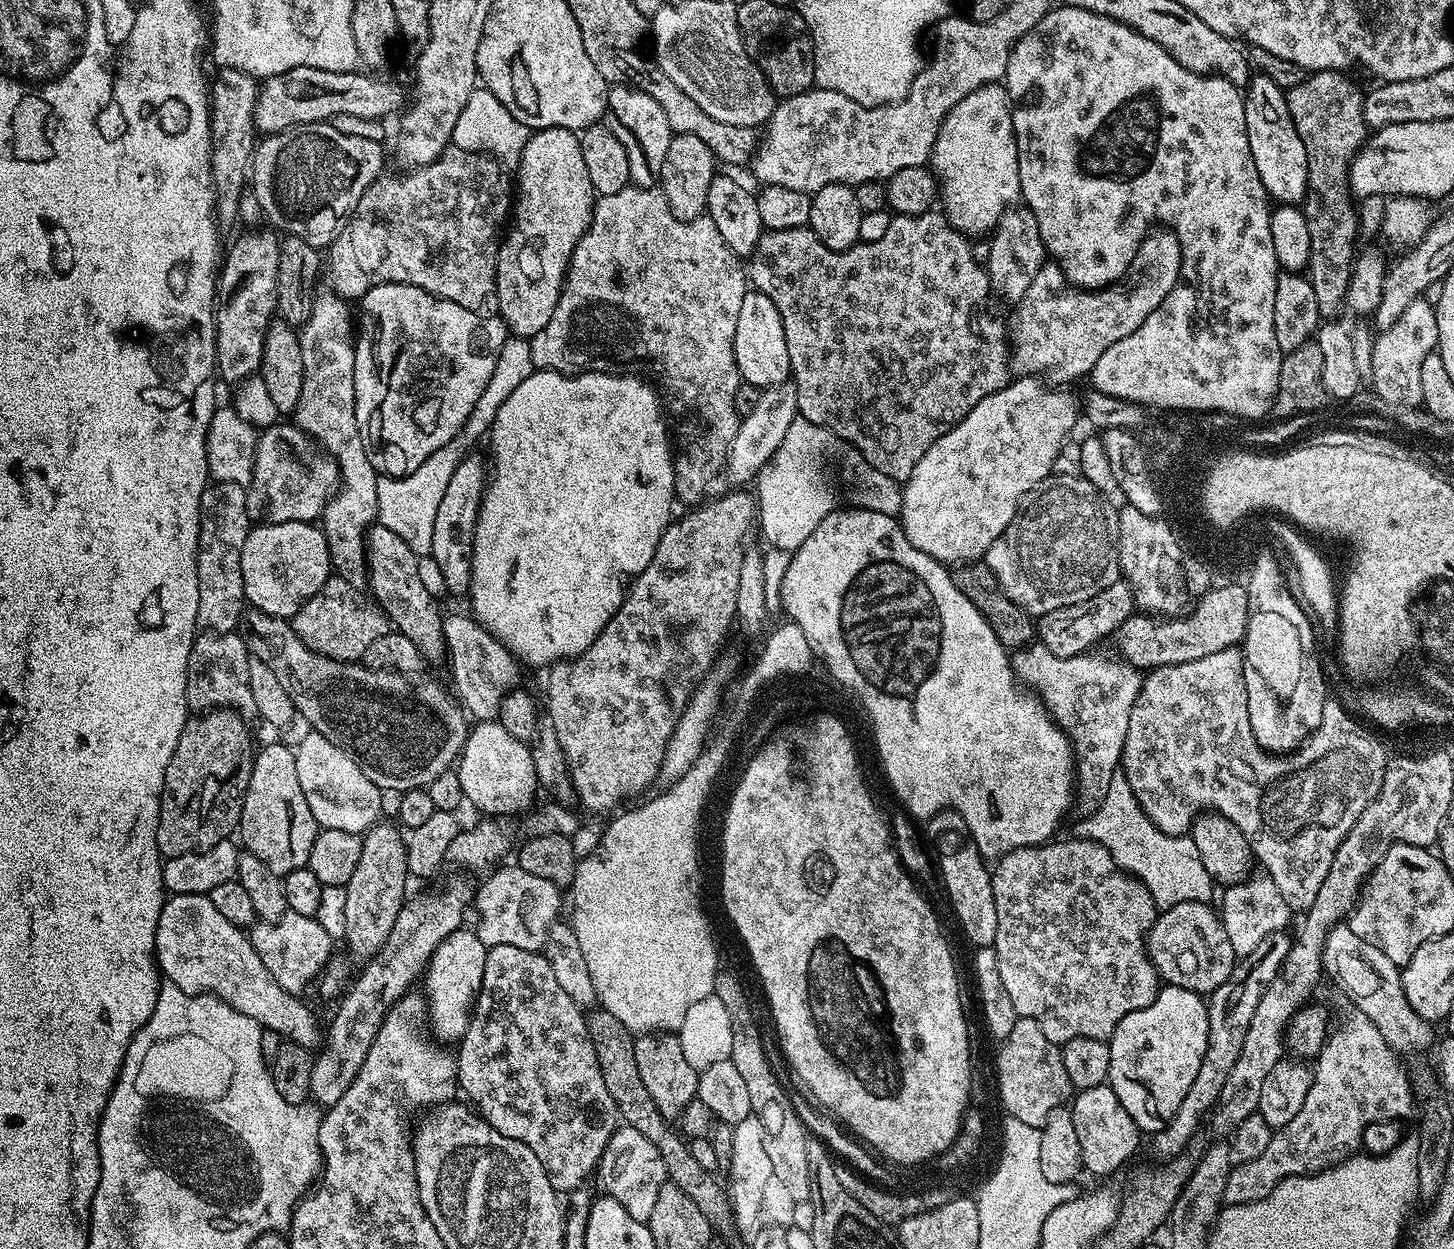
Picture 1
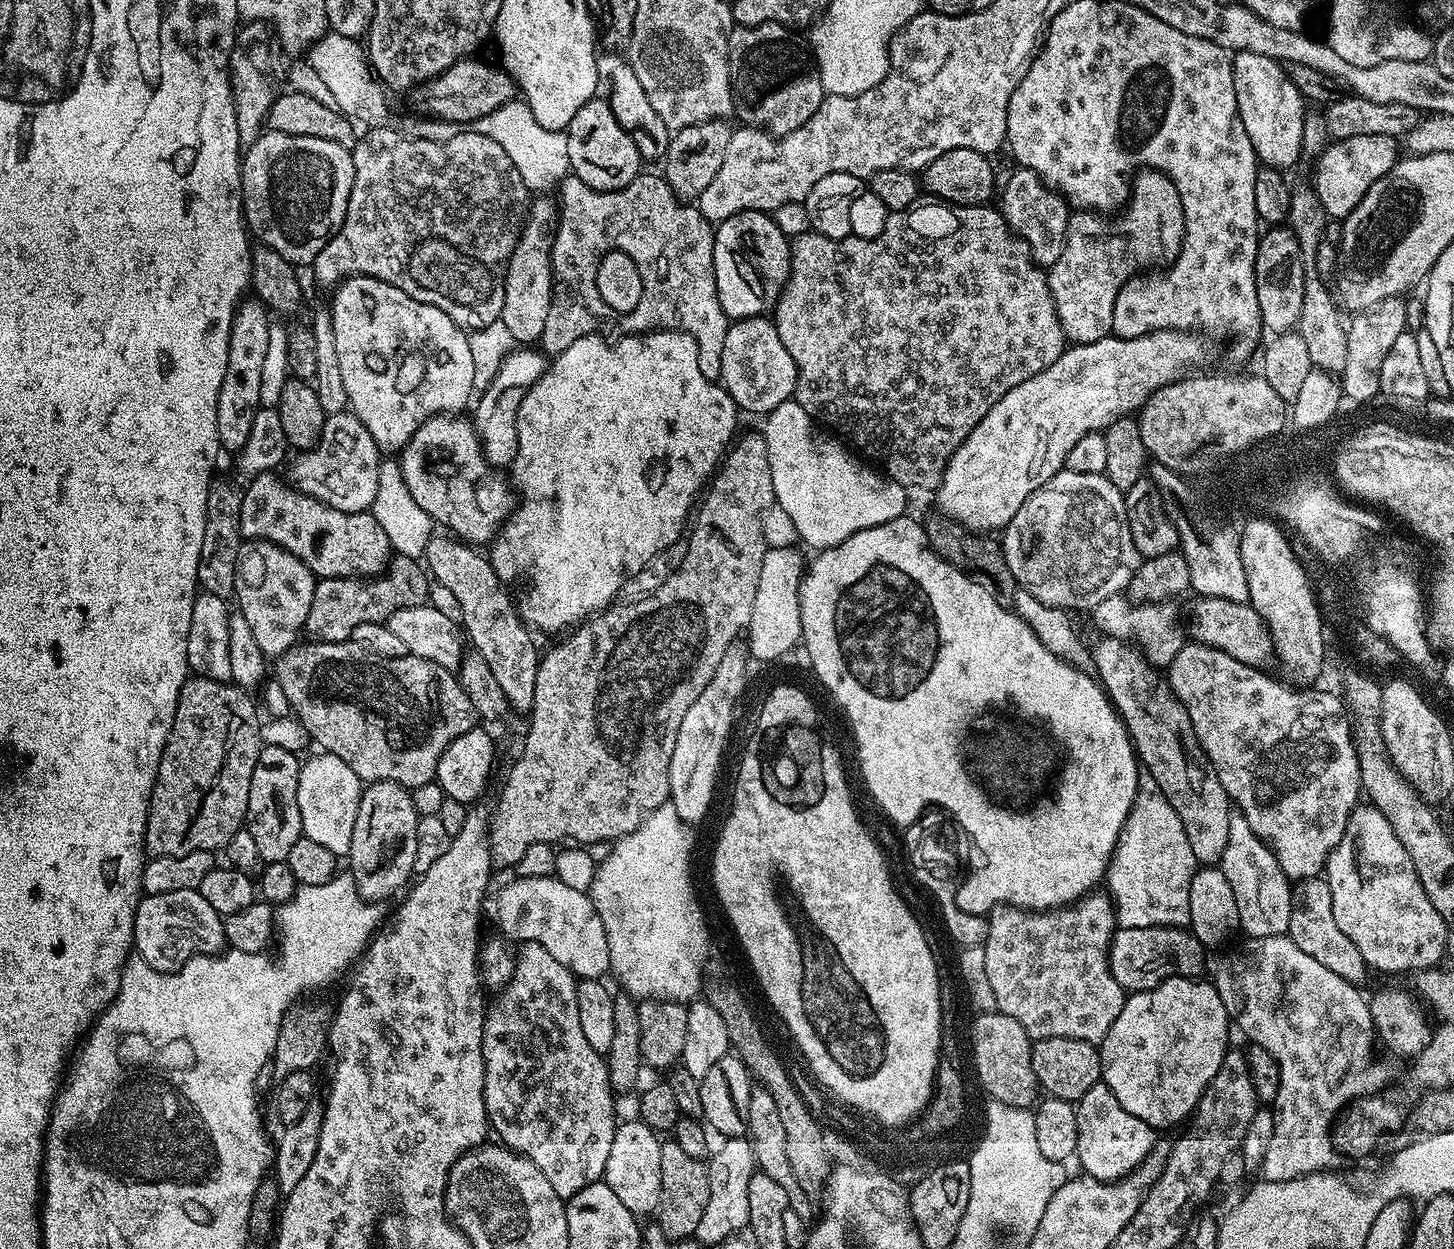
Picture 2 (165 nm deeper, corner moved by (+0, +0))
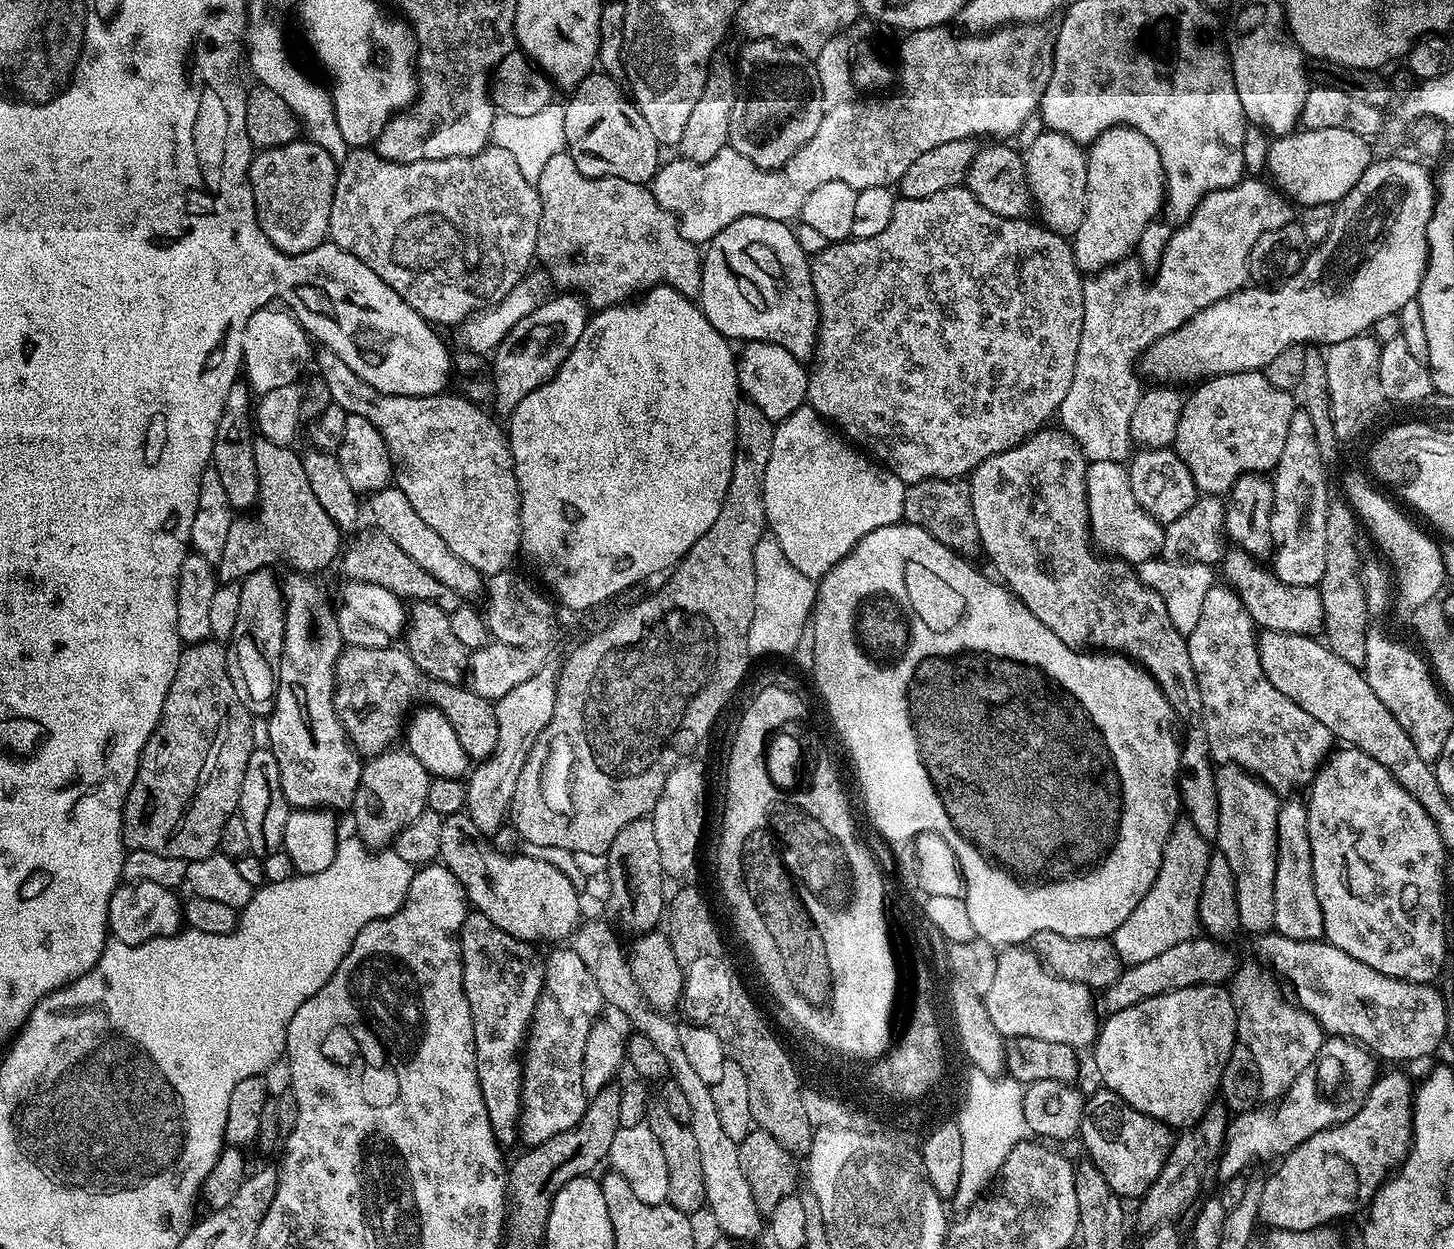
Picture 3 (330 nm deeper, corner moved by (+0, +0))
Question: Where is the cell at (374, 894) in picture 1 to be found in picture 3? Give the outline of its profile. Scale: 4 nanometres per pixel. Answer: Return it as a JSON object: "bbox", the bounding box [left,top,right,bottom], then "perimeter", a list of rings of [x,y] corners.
{"bbox":[350,746,429,850],"perimeter":[[[393,746],[365,759],[358,790],[350,805],[350,813],[356,819],[358,839],[373,850],[391,845],[414,816],[426,811],[429,779],[426,766],[422,766],[422,762],[418,762],[418,758],[404,746]]]}

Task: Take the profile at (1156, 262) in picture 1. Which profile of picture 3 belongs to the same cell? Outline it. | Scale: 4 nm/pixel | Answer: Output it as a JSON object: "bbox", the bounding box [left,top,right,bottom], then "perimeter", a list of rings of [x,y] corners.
{"bbox":[1071,128,1166,274],"perimeter":[[[1111,128],[1102,133],[1097,140],[1087,145],[1086,155],[1086,214],[1082,214],[1082,226],[1078,226],[1075,236],[1071,237],[1074,262],[1081,273],[1095,274],[1125,259],[1128,252],[1137,247],[1142,234],[1149,231],[1152,219],[1166,204],[1166,181],[1162,170],[1162,158],[1154,150],[1154,142],[1146,134],[1138,134],[1133,128]]]}

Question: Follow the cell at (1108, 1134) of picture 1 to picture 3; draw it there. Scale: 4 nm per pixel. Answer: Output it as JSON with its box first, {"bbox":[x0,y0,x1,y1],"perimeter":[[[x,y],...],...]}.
{"bbox":[1078,1090,1174,1198],"perimeter":[[[1099,1090],[1085,1099],[1078,1140],[1088,1151],[1087,1159],[1098,1166],[1102,1178],[1121,1198],[1139,1198],[1158,1178],[1174,1143],[1174,1132],[1161,1120],[1150,1118],[1130,1106],[1118,1094]]]}

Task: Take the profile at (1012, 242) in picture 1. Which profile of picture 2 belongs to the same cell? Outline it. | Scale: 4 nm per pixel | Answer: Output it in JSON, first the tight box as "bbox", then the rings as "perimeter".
{"bbox":[998,167,1070,270],"perimeter":[[[1017,167],[1015,171],[1016,173],[1005,184],[1003,181],[998,211],[1008,224],[1008,229],[1026,242],[1033,262],[1047,270],[1054,262],[1058,262],[1058,257],[1062,254],[1062,246],[1066,242],[1070,205],[1059,192],[1048,187],[1041,176],[1034,174],[1034,170]]]}

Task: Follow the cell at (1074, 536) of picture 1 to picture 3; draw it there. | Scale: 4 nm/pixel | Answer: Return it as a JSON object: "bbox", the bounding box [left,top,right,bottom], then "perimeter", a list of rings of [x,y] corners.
{"bbox":[1086,463,1165,566],"perimeter":[[[1089,463],[1086,494],[1092,543],[1101,553],[1122,559],[1133,566],[1157,559],[1163,553],[1165,525],[1155,520],[1146,510],[1142,510],[1138,498],[1134,498],[1134,490],[1130,490],[1130,478],[1124,464]]]}

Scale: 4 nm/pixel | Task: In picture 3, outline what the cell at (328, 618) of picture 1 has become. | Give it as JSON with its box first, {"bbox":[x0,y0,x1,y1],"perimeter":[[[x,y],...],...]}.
{"bbox":[338,526,462,613],"perimeter":[[[374,526],[367,527],[364,529],[361,527],[355,533],[357,536],[353,538],[352,545],[349,548],[347,545],[339,557],[338,565],[340,564],[340,568],[345,572],[348,580],[365,580],[374,582],[378,586],[386,586],[386,590],[390,590],[405,601],[430,602],[438,605],[446,613],[461,607],[462,597],[450,586],[446,586],[441,580],[434,578],[434,574],[426,574],[426,570],[422,570],[422,566],[418,566],[418,562],[414,562],[414,558],[409,558],[387,534],[382,534],[382,530],[378,530]]]}

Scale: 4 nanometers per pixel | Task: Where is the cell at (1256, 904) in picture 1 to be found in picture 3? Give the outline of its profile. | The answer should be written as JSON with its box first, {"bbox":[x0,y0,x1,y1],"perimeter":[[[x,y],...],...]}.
{"bbox":[1214,764,1282,934],"perimeter":[[[1221,764],[1215,769],[1216,793],[1218,794],[1218,830],[1214,837],[1218,849],[1226,856],[1230,870],[1236,879],[1239,927],[1255,934],[1273,931],[1274,922],[1274,876],[1276,870],[1276,827],[1278,810],[1282,800],[1269,784],[1264,784],[1251,772],[1237,764]]]}

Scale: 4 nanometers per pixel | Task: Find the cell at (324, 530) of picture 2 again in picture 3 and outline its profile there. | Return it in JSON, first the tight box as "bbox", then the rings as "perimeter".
{"bbox":[214,438,342,584],"perimeter":[[[263,438],[254,439],[254,470],[258,474],[258,494],[256,495],[255,502],[256,517],[248,516],[252,514],[240,514],[230,522],[230,531],[226,534],[226,546],[222,549],[222,558],[214,568],[215,575],[218,577],[220,584],[242,581],[245,576],[255,572],[256,569],[263,569],[265,566],[271,565],[272,556],[281,556],[289,564],[287,566],[289,569],[301,574],[317,574],[316,572],[322,571],[332,559],[333,563],[341,555],[342,543],[340,544],[340,536],[342,536],[342,530],[330,518],[330,514],[326,514],[326,510],[322,510],[322,506],[318,506],[318,498],[314,498],[314,490],[310,490],[310,482],[306,482],[306,470],[304,469],[301,453],[299,451],[296,453],[296,450],[295,447],[278,446],[278,442],[270,442]]]}

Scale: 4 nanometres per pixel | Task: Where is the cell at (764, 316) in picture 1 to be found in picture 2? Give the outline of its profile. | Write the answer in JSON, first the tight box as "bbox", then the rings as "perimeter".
{"bbox":[718,315,796,414],"perimeter":[[[767,315],[751,316],[729,323],[726,342],[722,342],[722,366],[718,377],[730,394],[733,405],[744,412],[767,414],[774,406],[793,399],[796,391],[794,358],[786,354],[775,323]]]}

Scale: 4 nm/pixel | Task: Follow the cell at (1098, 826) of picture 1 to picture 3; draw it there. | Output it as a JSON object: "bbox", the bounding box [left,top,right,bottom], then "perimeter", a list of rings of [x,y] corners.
{"bbox":[1110,820,1211,965],"perimeter":[[[1187,820],[1177,821],[1164,846],[1163,860],[1150,890],[1130,916],[1112,933],[1110,943],[1125,965],[1156,958],[1170,947],[1193,939],[1198,932],[1197,904],[1211,849],[1207,839]]]}

